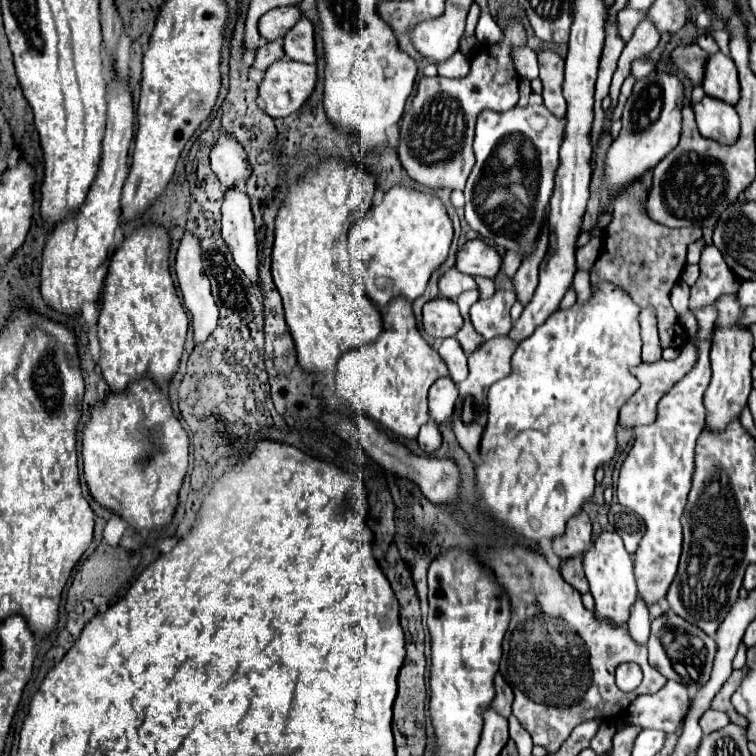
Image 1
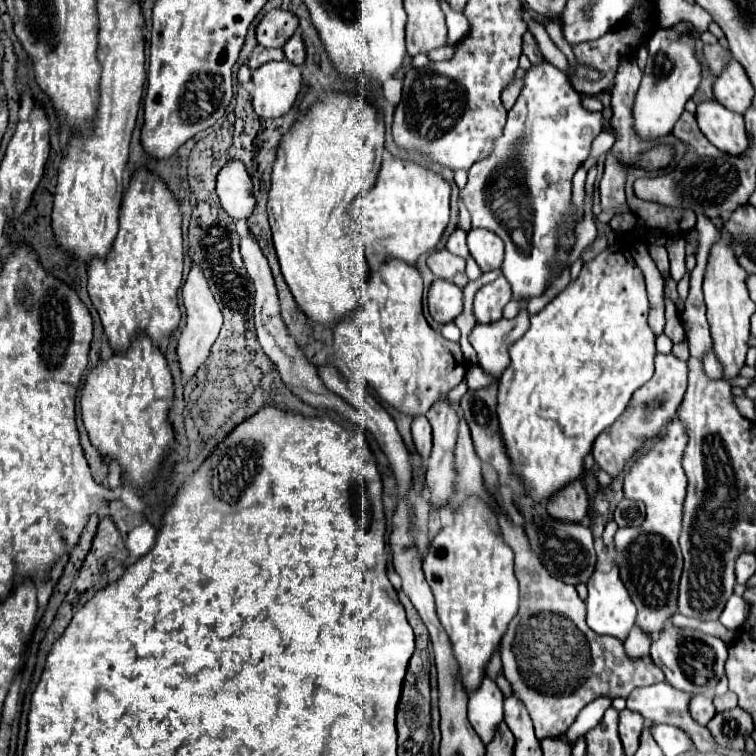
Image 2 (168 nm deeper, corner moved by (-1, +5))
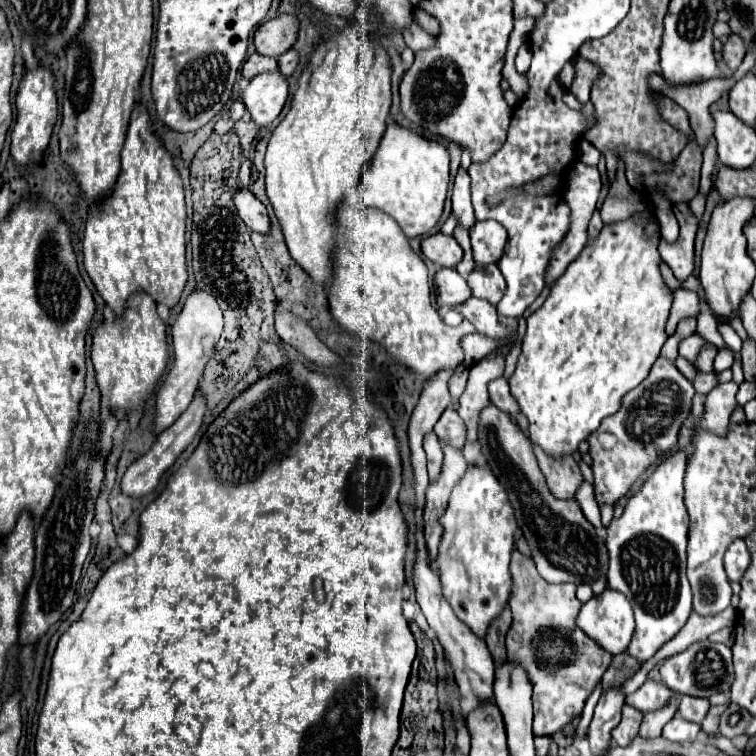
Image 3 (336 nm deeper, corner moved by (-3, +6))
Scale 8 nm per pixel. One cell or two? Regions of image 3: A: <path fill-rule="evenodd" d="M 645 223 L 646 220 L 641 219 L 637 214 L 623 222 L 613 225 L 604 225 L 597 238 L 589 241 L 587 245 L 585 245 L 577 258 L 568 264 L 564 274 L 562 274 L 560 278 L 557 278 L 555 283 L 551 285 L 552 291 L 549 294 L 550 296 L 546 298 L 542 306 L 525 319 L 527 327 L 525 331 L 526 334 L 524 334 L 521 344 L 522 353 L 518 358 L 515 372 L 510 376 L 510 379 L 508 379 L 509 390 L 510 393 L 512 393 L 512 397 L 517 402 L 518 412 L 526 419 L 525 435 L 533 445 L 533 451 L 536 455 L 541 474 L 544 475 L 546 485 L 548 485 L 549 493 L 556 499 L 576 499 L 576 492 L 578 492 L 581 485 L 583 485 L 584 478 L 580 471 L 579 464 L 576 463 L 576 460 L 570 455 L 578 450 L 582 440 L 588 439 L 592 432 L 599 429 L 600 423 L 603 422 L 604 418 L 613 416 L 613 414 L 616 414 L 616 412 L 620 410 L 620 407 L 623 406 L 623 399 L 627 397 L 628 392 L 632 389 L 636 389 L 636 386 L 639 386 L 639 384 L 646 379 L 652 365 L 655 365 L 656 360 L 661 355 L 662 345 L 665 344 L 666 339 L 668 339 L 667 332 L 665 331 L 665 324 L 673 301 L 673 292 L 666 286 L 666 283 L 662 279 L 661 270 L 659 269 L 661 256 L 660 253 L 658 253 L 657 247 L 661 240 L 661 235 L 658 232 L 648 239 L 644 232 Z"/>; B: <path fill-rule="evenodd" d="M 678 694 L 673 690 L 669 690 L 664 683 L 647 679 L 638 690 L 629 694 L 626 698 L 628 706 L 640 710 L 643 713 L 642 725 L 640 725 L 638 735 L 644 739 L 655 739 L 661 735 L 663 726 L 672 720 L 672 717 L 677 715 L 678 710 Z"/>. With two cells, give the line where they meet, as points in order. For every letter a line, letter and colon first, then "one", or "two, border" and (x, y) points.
A: two, border (533, 446), (536, 445), (554, 460), (560, 460), (565, 456), (569, 456)
B: two, border (675, 699), (667, 706), (643, 715)

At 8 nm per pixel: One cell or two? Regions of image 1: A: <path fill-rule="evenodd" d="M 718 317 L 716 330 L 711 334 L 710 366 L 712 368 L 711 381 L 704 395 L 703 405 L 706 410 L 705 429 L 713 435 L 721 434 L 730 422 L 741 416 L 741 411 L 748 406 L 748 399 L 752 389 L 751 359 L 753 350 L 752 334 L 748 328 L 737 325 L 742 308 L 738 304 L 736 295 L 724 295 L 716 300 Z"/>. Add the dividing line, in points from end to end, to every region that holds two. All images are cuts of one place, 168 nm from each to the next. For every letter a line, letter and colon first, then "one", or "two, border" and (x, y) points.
A: one

